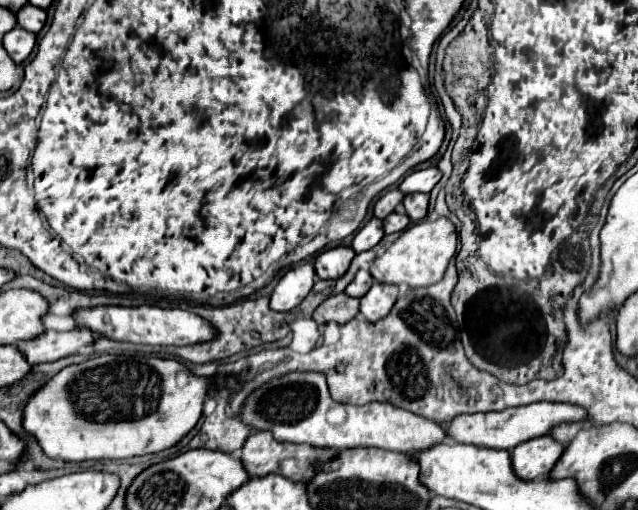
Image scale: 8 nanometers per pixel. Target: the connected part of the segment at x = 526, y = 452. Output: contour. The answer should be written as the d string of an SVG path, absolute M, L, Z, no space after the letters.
M538 436L512 450L514 472L522 478L544 478L564 452L564 444L552 436Z

